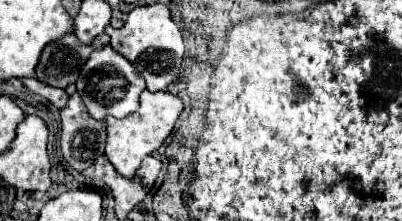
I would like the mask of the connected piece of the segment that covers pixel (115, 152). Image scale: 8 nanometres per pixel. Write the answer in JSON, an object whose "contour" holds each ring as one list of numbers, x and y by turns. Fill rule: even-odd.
{"contour":[[143,90,141,106,137,112,129,114,127,118,121,118,121,120,117,120,117,118,105,118,103,120,105,130,107,130,107,144,105,144,107,160,115,166,115,170,121,176,133,178,141,160,145,156,149,156,151,152,155,152,165,142,165,138,173,132,173,126,179,118,181,110,183,110,183,102,177,96,173,96,171,92,167,92,167,90,161,90,161,92]]}

